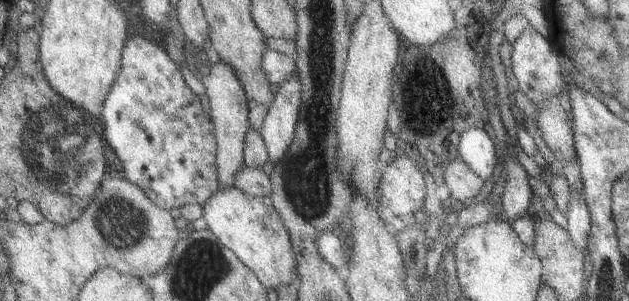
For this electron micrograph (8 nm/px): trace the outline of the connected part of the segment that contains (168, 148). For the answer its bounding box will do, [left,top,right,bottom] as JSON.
[105,36,221,208]

